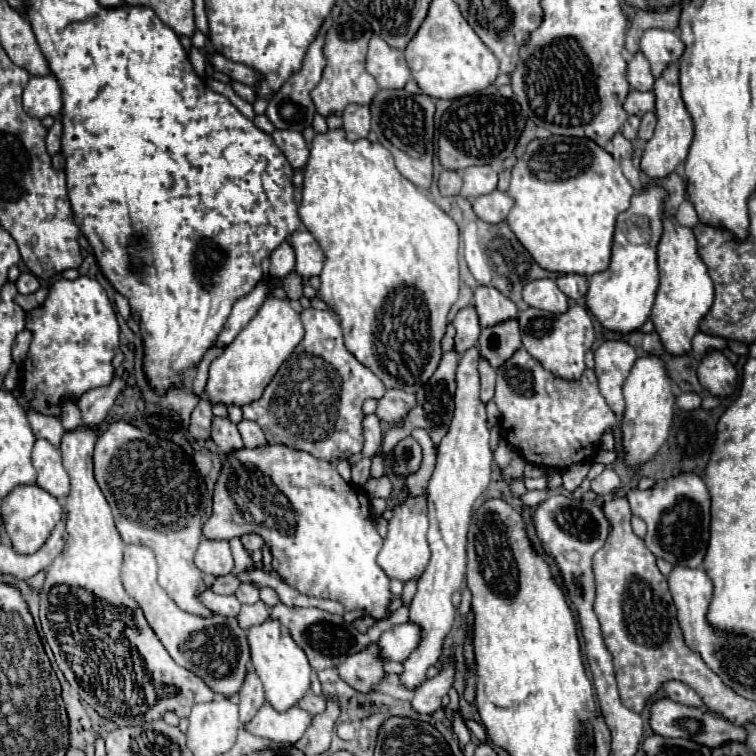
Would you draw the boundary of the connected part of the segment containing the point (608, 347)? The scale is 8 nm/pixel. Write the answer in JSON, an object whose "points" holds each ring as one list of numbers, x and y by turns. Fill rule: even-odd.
{"points":[[603,341,595,351,595,375,599,381,599,391,617,417,621,417,625,411,621,389,635,361,637,353,625,341]]}

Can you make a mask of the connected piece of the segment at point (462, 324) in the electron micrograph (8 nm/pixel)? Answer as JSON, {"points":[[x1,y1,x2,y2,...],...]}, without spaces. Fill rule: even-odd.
{"points":[[473,305,465,307,465,309,459,309,455,319,453,319,453,325,457,329,457,335,455,335,455,349,459,355,463,355,469,347,475,347,477,345,477,339,481,335,481,325,479,325,479,315,475,311]]}

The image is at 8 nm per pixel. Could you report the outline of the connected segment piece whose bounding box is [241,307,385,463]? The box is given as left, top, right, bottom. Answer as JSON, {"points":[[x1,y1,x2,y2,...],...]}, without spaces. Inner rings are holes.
{"points":[[309,307,309,309,301,309,299,317,305,327,303,341,295,347,295,355,291,355,291,359,287,359,279,367,273,381,265,387,263,397,251,405,241,407,243,417,249,421,255,421,263,429,267,443,271,443,271,445,295,447,299,451,307,451,309,455,313,455,317,459,325,459,329,463,339,463,353,453,361,453,361,449,363,449,361,421,365,417,361,411,361,405,369,397,381,399,385,393,385,385,371,369,361,365,345,349,341,325,337,323,337,319,333,317,331,311,317,311,317,309]]}

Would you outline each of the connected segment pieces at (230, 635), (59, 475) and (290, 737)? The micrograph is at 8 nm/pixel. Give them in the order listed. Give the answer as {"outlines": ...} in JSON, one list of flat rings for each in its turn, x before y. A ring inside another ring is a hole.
{"outlines":[[[127,545,121,579,123,579,125,591,139,603,139,607,145,613,145,619,149,621,151,629,155,631,159,641,165,645,169,655,175,659,175,663,195,673,215,693,223,697,231,697,239,693,243,679,247,675,247,665,251,661,251,655,249,655,247,631,239,627,237,619,227,619,215,613,209,617,199,617,199,615,191,615,179,609,175,601,167,595,167,591,161,589,157,583,157,561,149,547],[209,627,211,627,211,633,201,635,201,631]],[[37,439,33,447,33,467,37,469,37,485,63,501,69,495,69,475,61,463,61,451,47,443,45,439]],[[265,703,245,729,253,735,267,737,273,741,295,743,297,739,301,739,301,735,307,731,309,725,311,725,311,715,301,707,291,707,289,711,279,713,271,709,269,703]]]}

